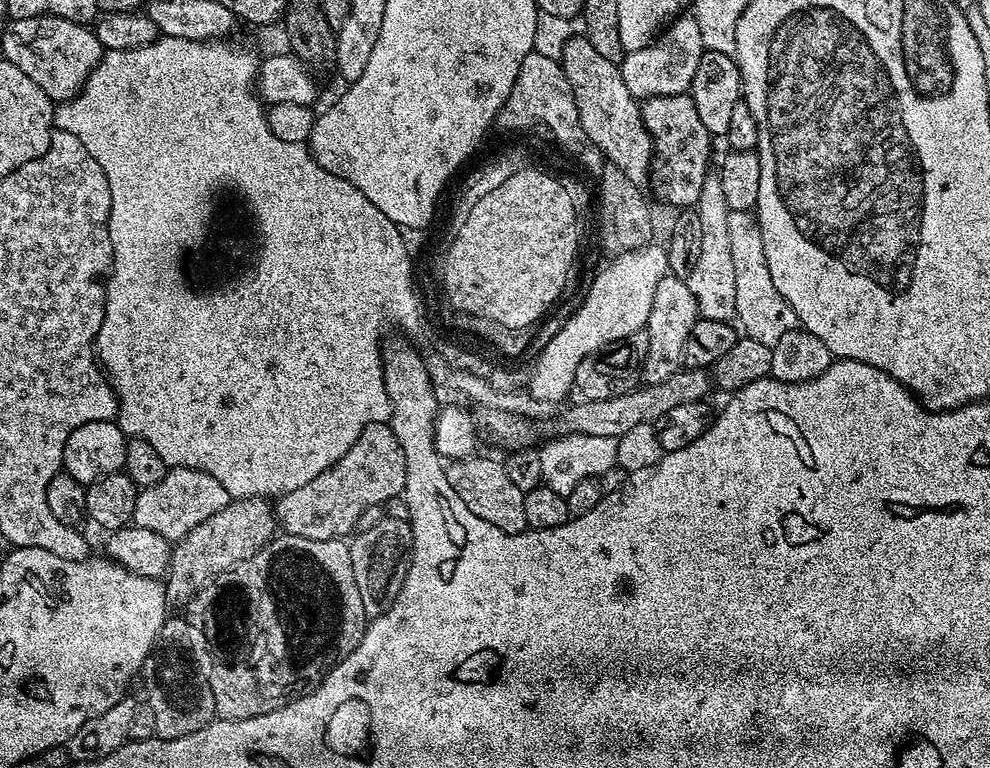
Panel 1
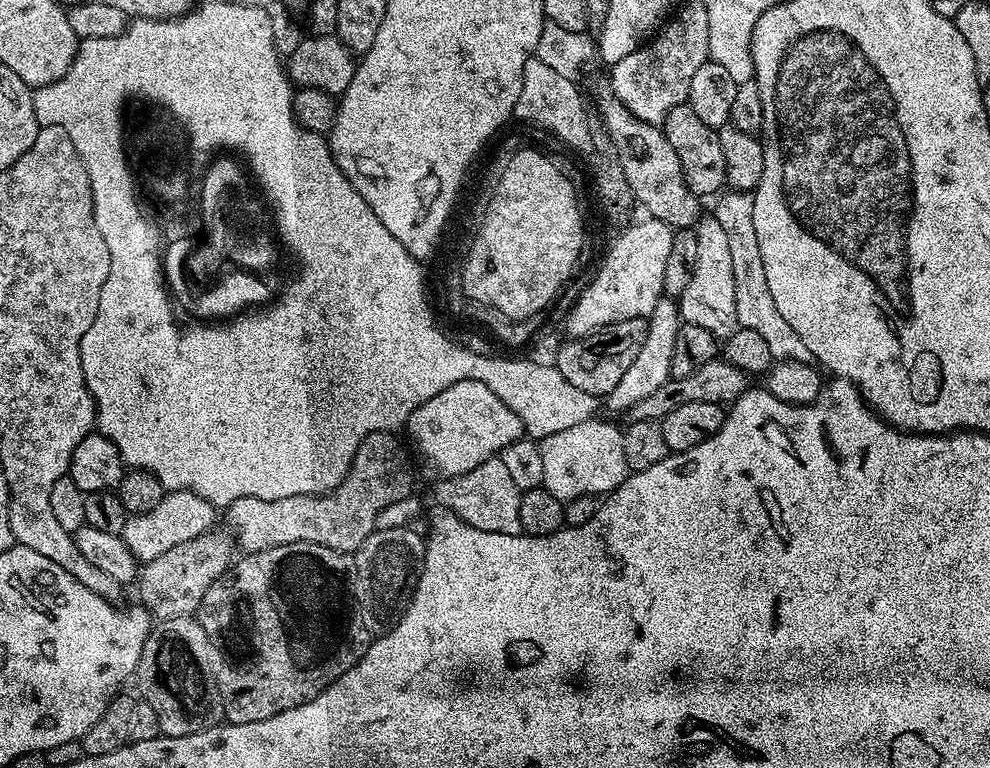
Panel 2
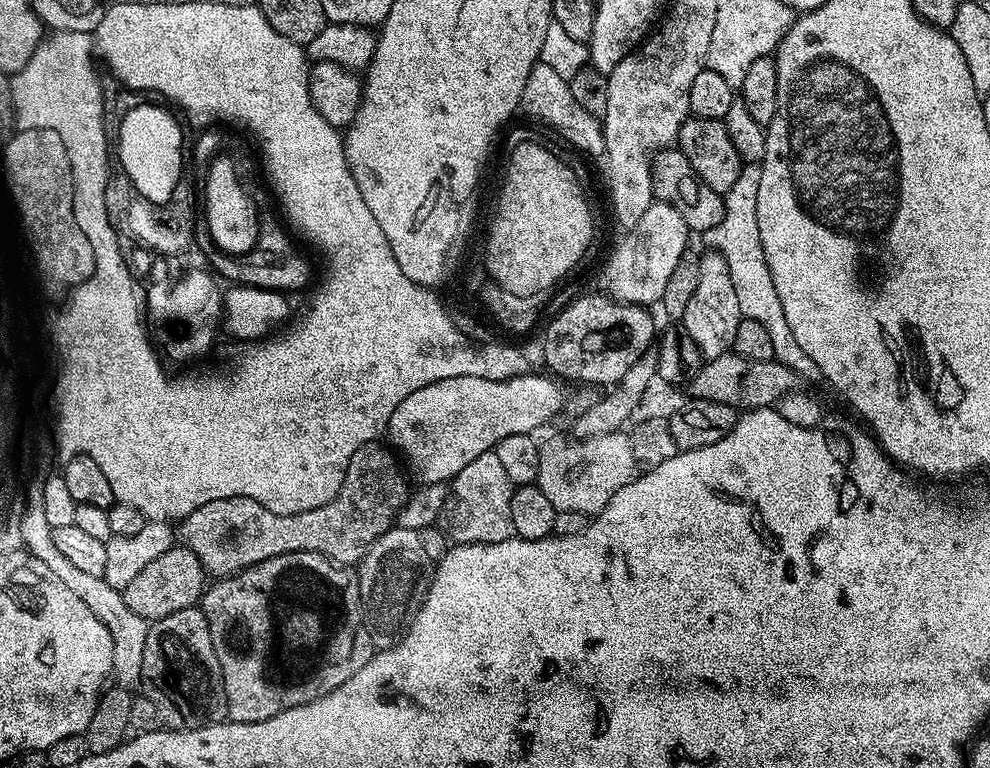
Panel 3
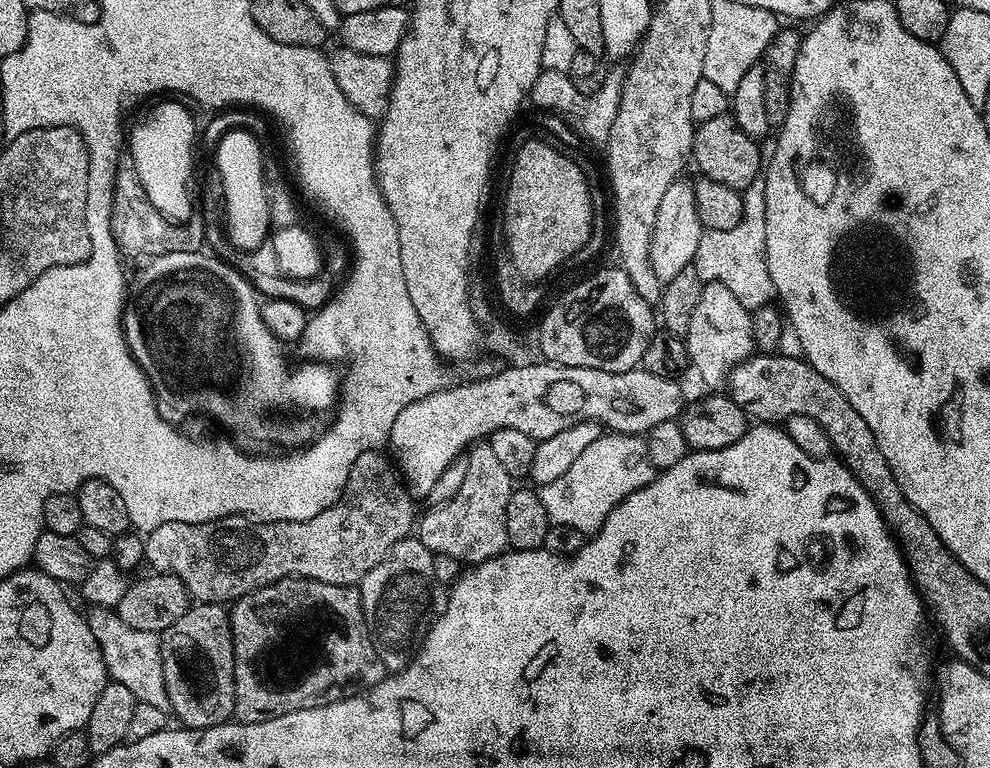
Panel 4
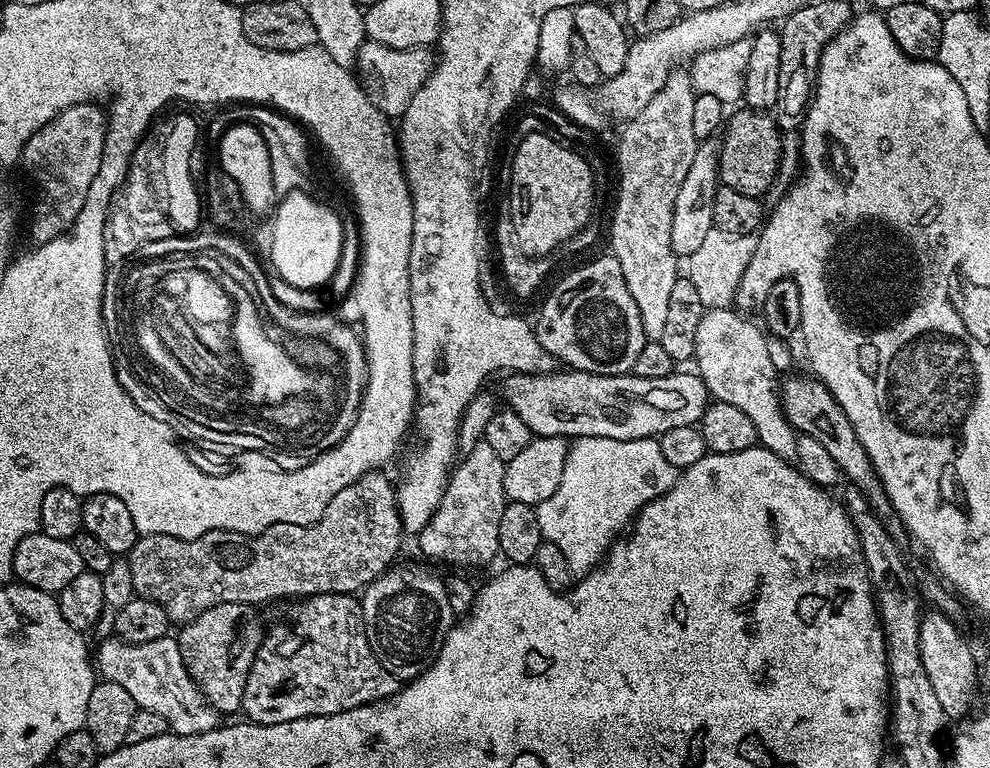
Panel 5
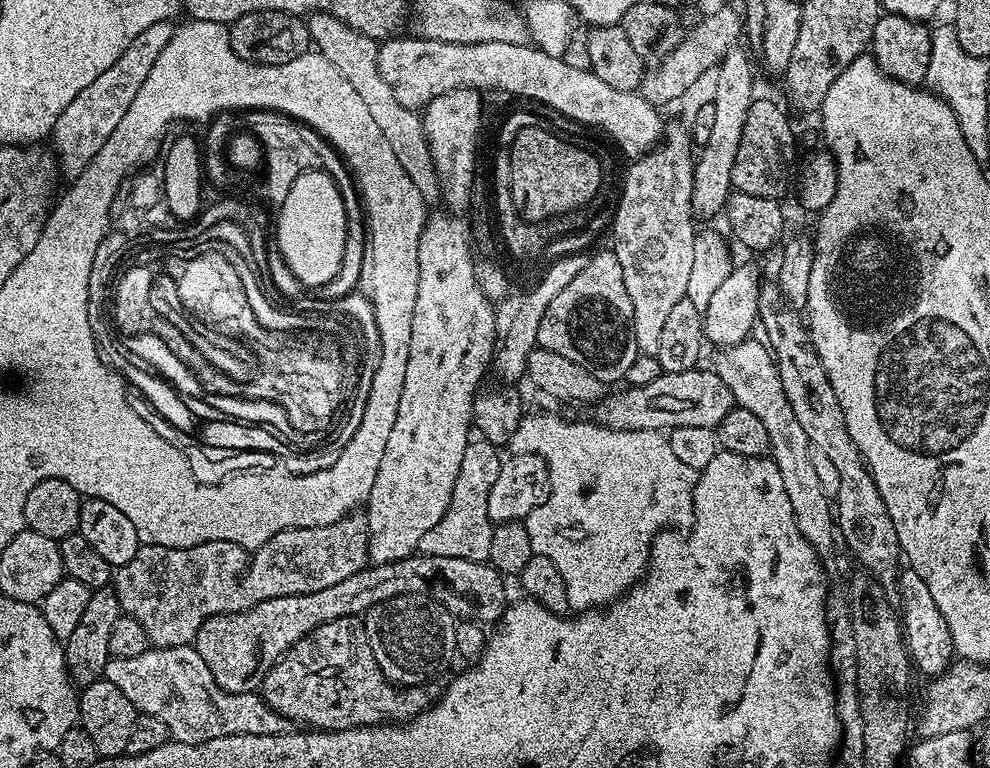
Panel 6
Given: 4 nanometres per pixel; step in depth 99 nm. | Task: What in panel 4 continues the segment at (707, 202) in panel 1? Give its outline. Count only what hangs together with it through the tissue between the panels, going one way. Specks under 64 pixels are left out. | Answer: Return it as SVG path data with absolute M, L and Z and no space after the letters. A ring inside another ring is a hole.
M717 280L704 284L700 301L694 314L690 318L690 330L683 337L684 345L688 348L688 362L691 371L700 375L700 380L705 384L705 389L716 388L727 381L734 366L753 355L752 343L752 314L750 309L742 306L738 298L722 282Z

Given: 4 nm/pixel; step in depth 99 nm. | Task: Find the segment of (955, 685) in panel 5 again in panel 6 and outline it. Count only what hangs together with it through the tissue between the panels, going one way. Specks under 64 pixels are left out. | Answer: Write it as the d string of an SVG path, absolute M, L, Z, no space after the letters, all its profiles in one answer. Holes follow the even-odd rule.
M907 566L901 567L900 577L896 579L895 595L900 595L898 617L904 633L904 645L908 650L908 659L915 671L921 672L924 678L935 678L946 671L954 660L954 649L950 638L950 628L946 626L946 618L942 618L942 610L938 610L934 598L926 582L921 576Z

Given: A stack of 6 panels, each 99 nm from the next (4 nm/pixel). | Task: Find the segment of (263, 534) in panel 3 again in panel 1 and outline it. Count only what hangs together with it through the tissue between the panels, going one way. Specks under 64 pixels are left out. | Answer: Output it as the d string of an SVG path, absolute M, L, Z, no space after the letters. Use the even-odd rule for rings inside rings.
M391 423L371 424L358 434L358 442L334 462L318 478L306 482L306 486L298 486L298 490L288 492L285 496L279 497L275 503L274 511L279 527L289 536L301 536L302 538L314 538L315 540L339 540L348 538L356 532L358 518L370 506L379 504L387 505L388 499L394 495L394 490L403 489L406 482L406 454L394 438Z

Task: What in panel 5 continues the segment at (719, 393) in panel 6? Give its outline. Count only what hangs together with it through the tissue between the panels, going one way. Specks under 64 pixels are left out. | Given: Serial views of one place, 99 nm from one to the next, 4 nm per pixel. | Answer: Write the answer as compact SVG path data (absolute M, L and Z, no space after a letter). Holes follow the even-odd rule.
M557 370L545 376L512 374L504 384L504 400L507 407L530 426L533 437L562 436L565 438L614 438L615 440L637 440L651 436L658 438L674 426L699 425L702 414L708 409L710 397L708 387L698 374L691 371L673 371L666 378L638 378L631 374L622 376L599 376L593 372Z

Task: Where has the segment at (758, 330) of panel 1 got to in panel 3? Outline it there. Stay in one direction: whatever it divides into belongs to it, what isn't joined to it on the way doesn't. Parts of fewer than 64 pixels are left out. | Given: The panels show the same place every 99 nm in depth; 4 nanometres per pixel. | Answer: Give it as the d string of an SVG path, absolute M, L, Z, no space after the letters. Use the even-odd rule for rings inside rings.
M748 162L741 167L738 182L723 193L724 213L722 222L710 231L703 233L702 240L708 243L709 249L718 251L726 258L726 266L730 266L730 278L734 281L734 294L738 297L738 310L745 320L759 322L770 333L774 342L774 359L782 362L801 381L821 379L818 365L814 358L798 346L790 331L790 322L786 322L786 310L782 310L782 298L778 298L778 290L774 290L774 278L770 274L770 266L766 266L766 254L762 250L762 234L758 234L758 182L760 166L756 162Z

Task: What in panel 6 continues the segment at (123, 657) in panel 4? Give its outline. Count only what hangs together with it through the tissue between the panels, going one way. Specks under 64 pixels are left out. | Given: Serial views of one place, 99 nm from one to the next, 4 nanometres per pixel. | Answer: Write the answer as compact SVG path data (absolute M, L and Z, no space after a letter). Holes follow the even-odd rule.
M192 644L173 648L152 646L135 658L111 659L105 666L103 679L114 682L130 698L137 713L166 722L168 735L177 744L210 742L234 734L278 736L290 728L290 721L277 714L256 692L234 694L222 690Z

